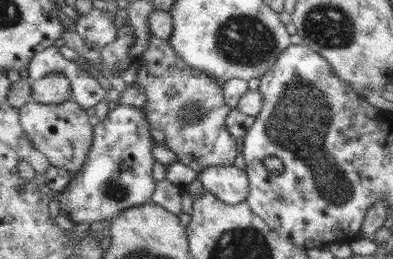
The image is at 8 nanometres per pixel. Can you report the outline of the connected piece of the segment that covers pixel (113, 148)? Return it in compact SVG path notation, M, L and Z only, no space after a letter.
M118 105L107 116L95 126L95 140L91 157L77 173L77 176L70 180L67 186L57 193L59 210L67 213L67 217L77 224L80 222L111 222L123 210L139 206L151 201L153 192L153 180L151 180L151 168L153 158L151 157L151 134L149 134L151 122L147 118L145 110L131 105Z

